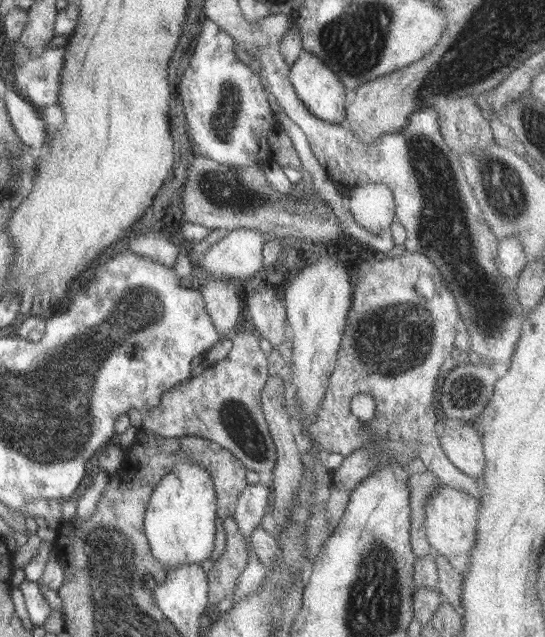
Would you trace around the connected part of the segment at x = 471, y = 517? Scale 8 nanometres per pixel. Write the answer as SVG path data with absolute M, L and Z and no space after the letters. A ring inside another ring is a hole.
M440 485L426 501L424 528L434 551L448 558L448 562L462 573L469 569L471 550L477 537L479 500L464 491Z

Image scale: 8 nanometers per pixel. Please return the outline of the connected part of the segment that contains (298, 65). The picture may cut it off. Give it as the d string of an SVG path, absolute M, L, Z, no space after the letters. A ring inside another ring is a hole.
M305 50L300 55L300 58L295 60L290 66L289 79L291 80L295 93L300 97L304 106L314 116L324 122L329 122L333 125L342 124L346 118L346 88L340 82L337 74L334 74L334 71L330 70L330 67L326 66L320 58Z

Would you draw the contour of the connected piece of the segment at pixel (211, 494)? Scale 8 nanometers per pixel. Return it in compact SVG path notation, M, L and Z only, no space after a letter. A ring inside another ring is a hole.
M183 460L182 462L179 462L178 464L174 465L174 468L164 477L161 478L161 481L155 485L154 491L152 492L150 501L148 501L147 509L144 511L144 532L147 536L147 541L150 545L151 553L154 555L154 558L157 558L159 560L159 564L161 564L164 567L165 571L173 570L173 568L176 568L179 565L182 564L201 564L205 560L208 560L210 556L212 556L212 551L214 548L214 536L216 532L216 517L217 517L217 499L216 499L216 491L214 491L214 487L212 484L211 476L209 475L209 472L205 470L205 468L202 468L197 462L194 462L193 460Z

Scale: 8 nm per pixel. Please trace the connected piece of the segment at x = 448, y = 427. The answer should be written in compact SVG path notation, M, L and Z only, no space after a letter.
M448 422L439 426L439 443L454 466L473 479L482 477L486 459L480 432L472 422Z

